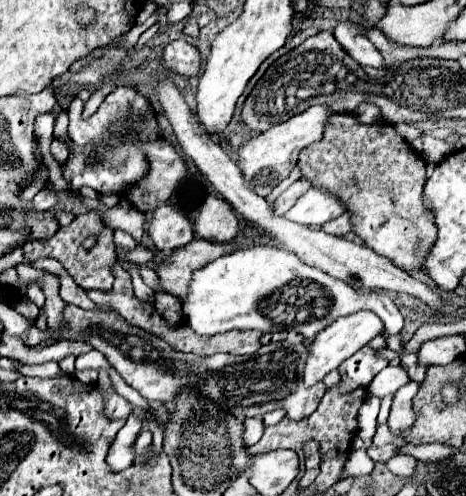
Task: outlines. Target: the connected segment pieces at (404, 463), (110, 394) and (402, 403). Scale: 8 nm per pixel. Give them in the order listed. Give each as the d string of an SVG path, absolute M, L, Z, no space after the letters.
M398 454L398 456L392 456L392 458L386 462L386 468L388 468L392 474L396 474L396 476L404 476L404 478L406 478L406 476L410 476L410 474L414 472L416 464L418 464L416 458Z
M102 370L102 386L106 390L106 402L104 402L104 414L106 414L106 418L110 418L110 420L128 418L128 414L132 412L132 406L130 406L130 402L126 398L122 398L114 390L110 378L108 378L108 374L104 370Z
M414 380L404 384L396 392L394 404L392 404L392 410L388 416L388 424L394 434L402 434L402 430L406 430L406 426L410 426L416 420L416 414L412 412L412 398L416 392L418 392L418 382L414 382Z

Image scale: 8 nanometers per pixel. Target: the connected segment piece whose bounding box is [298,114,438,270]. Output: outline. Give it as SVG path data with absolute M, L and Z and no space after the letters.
M334 114L330 120L326 120L326 132L322 134L322 140L306 146L302 152L300 152L300 158L298 158L298 168L302 170L302 178L306 178L314 188L326 188L330 192L334 192L334 196L342 196L342 204L346 204L346 212L350 214L350 222L352 222L352 232L362 238L366 242L368 248L372 248L374 252L378 252L380 256L388 258L390 262L398 264L398 268L404 268L404 270L418 270L418 266L424 262L424 256L430 252L430 246L434 244L436 240L436 224L434 224L434 216L430 212L430 208L426 206L424 202L424 184L426 184L426 162L422 160L422 156L408 144L404 142L404 138L396 132L394 124L390 124L388 120L378 120L374 124L362 124L354 114Z

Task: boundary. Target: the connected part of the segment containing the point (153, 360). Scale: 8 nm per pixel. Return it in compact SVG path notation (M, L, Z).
M18 298L12 304L12 308L30 322L30 328L22 334L22 340L26 346L38 346L46 338L82 340L94 346L98 352L102 352L106 360L112 364L112 368L116 368L116 372L124 378L124 382L134 390L138 390L148 402L168 404L174 400L176 392L182 386L198 386L202 396L208 396L218 406L222 406L224 410L228 410L238 418L264 416L270 410L286 408L290 418L300 420L310 416L318 408L326 392L326 386L322 382L312 388L304 388L302 384L302 370L308 356L308 350L304 344L292 344L284 340L284 342L266 344L256 354L250 354L250 356L214 354L214 356L202 358L196 354L174 352L162 338L126 324L126 320L122 320L122 316L118 316L116 312L82 310L80 306L66 304L62 312L66 328L58 336L56 330L48 328L46 332L42 332L36 328L38 308L28 298Z

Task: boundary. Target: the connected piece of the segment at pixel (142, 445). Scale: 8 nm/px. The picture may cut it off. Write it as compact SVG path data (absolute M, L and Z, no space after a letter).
M144 426L144 430L140 432L140 436L138 436L138 440L136 440L136 446L134 446L134 450L136 450L136 462L142 458L142 452L144 452L150 444L152 444L152 434L150 434L150 430Z

